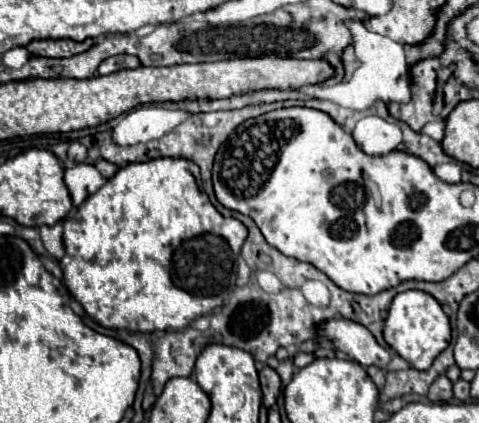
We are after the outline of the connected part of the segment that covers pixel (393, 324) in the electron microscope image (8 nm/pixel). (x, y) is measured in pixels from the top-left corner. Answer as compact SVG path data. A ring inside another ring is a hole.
M406 290L396 294L392 306L388 310L388 318L384 324L384 340L390 348L398 352L412 368L428 370L434 358L446 350L450 342L450 320L444 314L442 306L428 292L422 290Z

